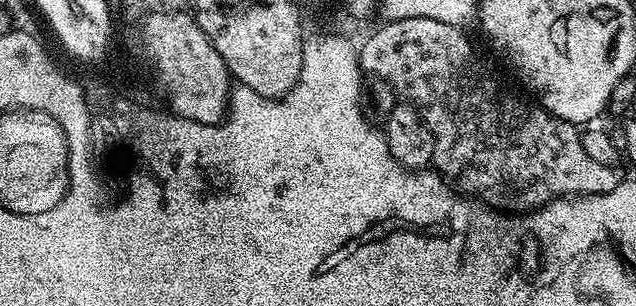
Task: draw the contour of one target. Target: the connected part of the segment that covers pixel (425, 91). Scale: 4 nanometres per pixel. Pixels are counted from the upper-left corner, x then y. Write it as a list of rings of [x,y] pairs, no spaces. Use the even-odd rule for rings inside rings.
[[[403,18],[402,20],[389,20],[385,22],[382,28],[375,29],[362,44],[359,44],[359,59],[362,73],[369,74],[369,72],[377,72],[373,73],[376,79],[385,80],[392,86],[394,92],[404,97],[408,103],[423,110],[429,123],[429,129],[433,135],[433,141],[437,143],[437,149],[433,151],[432,167],[436,169],[458,193],[479,194],[481,203],[489,205],[490,208],[498,209],[506,214],[520,214],[539,209],[545,204],[550,204],[552,200],[598,196],[599,194],[607,194],[611,190],[615,190],[614,184],[593,184],[593,180],[589,180],[589,159],[591,159],[591,157],[587,154],[586,150],[584,150],[583,142],[581,141],[582,133],[579,131],[578,125],[567,122],[566,120],[561,120],[555,114],[551,114],[546,108],[541,107],[540,103],[534,102],[532,99],[529,99],[530,101],[524,100],[519,93],[512,92],[512,90],[509,89],[483,61],[481,61],[481,56],[473,49],[473,44],[469,41],[468,34],[465,33],[465,30],[458,27],[458,25],[439,22],[435,18]]]

